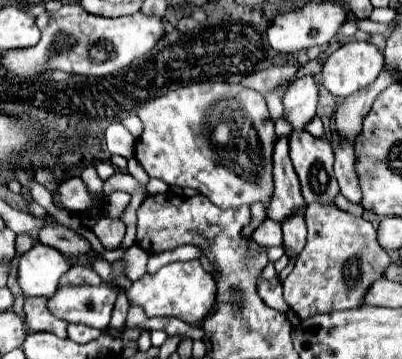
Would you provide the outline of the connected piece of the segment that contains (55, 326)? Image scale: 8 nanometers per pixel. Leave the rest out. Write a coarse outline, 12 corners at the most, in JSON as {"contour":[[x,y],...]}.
{"contour":[[26,298],[30,332],[52,332],[66,338],[66,320],[54,318],[46,298]]}

